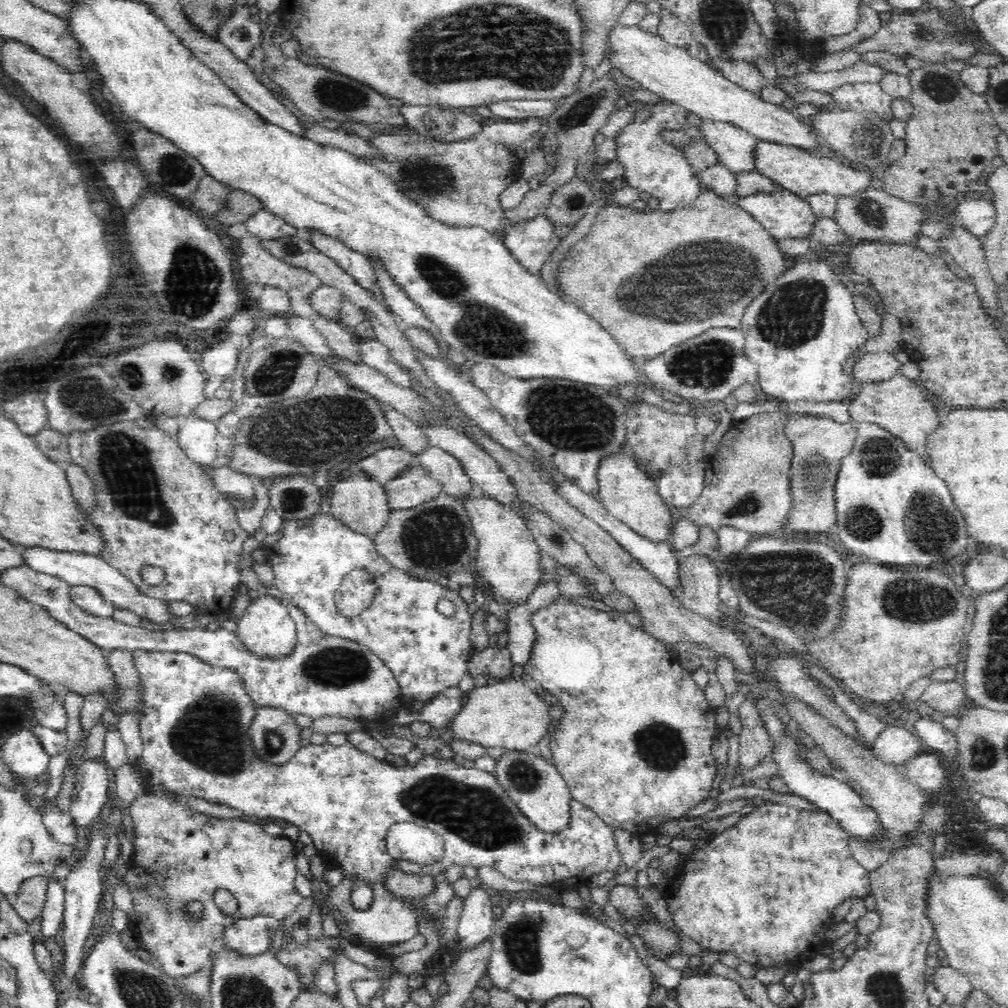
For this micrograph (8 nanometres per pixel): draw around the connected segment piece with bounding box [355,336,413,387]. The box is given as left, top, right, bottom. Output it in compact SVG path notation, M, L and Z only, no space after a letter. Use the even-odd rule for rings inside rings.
M355 336L359 342L359 352L365 364L378 368L394 381L398 381L402 387L412 387L413 383L409 375L392 360L386 345L382 344L377 338L360 338Z

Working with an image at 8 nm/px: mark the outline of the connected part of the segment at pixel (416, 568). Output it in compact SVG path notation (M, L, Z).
M444 491L414 508L390 509L386 526L373 537L377 552L391 567L433 582L470 569L478 550L472 519L463 501L448 496Z

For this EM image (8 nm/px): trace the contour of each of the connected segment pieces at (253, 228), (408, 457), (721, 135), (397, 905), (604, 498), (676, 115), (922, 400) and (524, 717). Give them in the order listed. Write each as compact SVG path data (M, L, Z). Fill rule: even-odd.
M266 209L260 210L245 222L248 235L258 240L278 240L290 238L299 234L295 228L288 226L278 217L268 213Z
M387 447L358 461L366 476L385 484L415 463L414 457L402 448Z
M702 119L698 126L704 141L715 152L720 164L734 174L754 171L753 148L759 140L746 130L728 122Z
M344 875L338 888L332 888L330 898L326 900L332 913L336 916L338 924L340 924L343 934L346 934L357 945L372 950L382 959L385 957L394 958L386 953L388 946L410 940L417 934L418 926L415 922L415 912L411 912L405 902L393 898L380 881L371 882L371 903L367 908L356 908L351 899L354 886L356 886L356 877Z
M626 445L617 454L602 458L598 468L597 498L610 514L627 524L640 536L652 543L667 543L671 539L676 512L663 502L655 480L638 465L638 460Z
M659 102L648 108L636 111L632 123L620 130L616 138L616 160L624 166L627 184L638 192L648 192L659 200L659 209L668 212L692 204L700 189L700 180L690 170L688 161L680 148L666 143L660 136L664 130L680 131L687 123L688 113L682 107L670 102Z
M903 374L891 376L888 380L867 382L857 385L847 400L852 419L866 421L886 429L904 441L904 444L922 458L926 458L928 436L934 432L939 420L936 420L936 407L928 399L926 391L912 379Z
M509 677L507 680L493 680L490 684L482 686L482 688L474 687L470 691L464 708L456 714L456 718L452 718L450 730L452 730L454 737L481 744L486 748L501 746L506 749L530 751L536 750L538 742L548 734L552 724L554 724L554 720L550 716L550 705L546 703L546 700L543 700L542 692L530 690L521 677Z

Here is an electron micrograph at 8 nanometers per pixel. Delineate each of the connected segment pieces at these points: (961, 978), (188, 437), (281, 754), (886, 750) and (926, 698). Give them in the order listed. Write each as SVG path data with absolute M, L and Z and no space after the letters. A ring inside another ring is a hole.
M950 966L935 968L933 973L935 987L944 994L945 1002L962 1006L974 989L969 978Z
M190 414L181 419L176 439L179 447L192 462L208 468L217 464L216 435L217 423Z
M272 705L258 707L250 726L250 738L264 761L284 764L301 749L302 728L294 717L286 709Z
M890 726L880 732L872 749L884 763L897 768L912 763L918 755L919 741L915 731L904 727Z
M956 680L951 682L933 681L919 698L924 704L930 706L934 713L942 712L952 714L952 716L956 716L958 708L964 708L965 699L964 686Z

